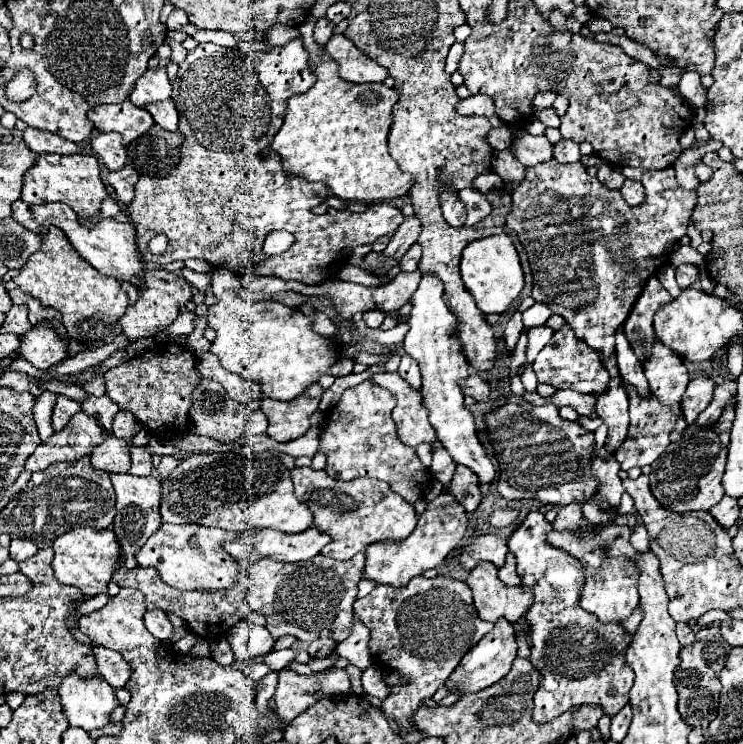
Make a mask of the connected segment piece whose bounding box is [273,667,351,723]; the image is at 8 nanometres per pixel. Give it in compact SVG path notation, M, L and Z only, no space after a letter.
M329 667L313 675L297 675L289 669L281 669L277 691L273 697L277 705L275 717L281 723L289 723L315 701L349 691L351 683L345 669Z

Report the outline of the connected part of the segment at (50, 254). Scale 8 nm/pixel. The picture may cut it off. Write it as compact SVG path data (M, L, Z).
M51 227L47 231L41 249L35 251L31 259L27 259L13 281L27 295L39 299L41 305L49 305L61 311L63 325L67 333L75 339L83 341L91 337L91 341L101 341L101 345L107 345L121 333L117 319L125 313L129 305L127 293L121 289L115 277L101 275L95 267L87 265L87 261L83 261L83 257L75 253L59 227Z

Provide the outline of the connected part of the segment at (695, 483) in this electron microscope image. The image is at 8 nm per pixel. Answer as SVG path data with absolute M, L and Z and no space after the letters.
M701 429L693 435L681 437L677 443L671 443L667 451L651 465L651 491L655 499L671 511L709 511L725 495L725 489L721 485L725 459L727 447L711 429Z

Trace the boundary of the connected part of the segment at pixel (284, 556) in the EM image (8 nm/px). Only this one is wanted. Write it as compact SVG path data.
M313 527L295 535L263 529L259 533L253 533L251 539L253 539L253 551L261 549L261 557L271 557L275 561L285 561L285 563L311 559L323 549L323 545L331 541L329 535Z

